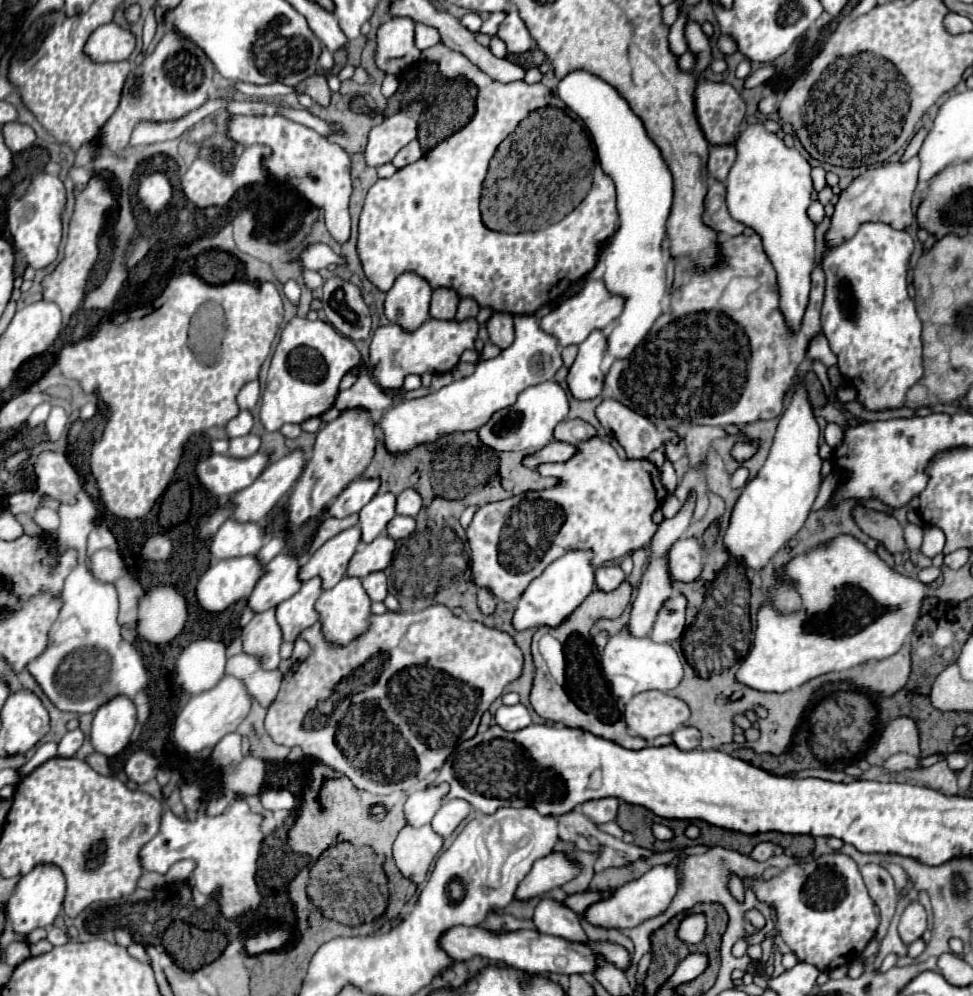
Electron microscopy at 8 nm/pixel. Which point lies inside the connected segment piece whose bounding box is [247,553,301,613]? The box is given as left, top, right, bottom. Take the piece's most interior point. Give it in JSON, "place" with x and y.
{"place":[282,579]}

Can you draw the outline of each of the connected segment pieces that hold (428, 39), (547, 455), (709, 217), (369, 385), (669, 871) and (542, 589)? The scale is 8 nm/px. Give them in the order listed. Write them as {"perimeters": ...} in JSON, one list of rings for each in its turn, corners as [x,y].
{"perimeters":[[[[417,23],[415,27],[415,43],[419,49],[427,49],[427,47],[433,47],[441,41],[439,37],[439,31],[435,27],[429,27],[429,25],[423,25],[423,23]]],[[[555,441],[555,443],[551,443],[551,445],[547,445],[545,449],[527,455],[527,457],[525,457],[525,465],[537,467],[537,465],[543,465],[543,463],[565,463],[565,461],[569,461],[575,453],[577,453],[577,447],[575,447],[575,445]]],[[[713,181],[709,185],[703,219],[715,231],[727,233],[727,235],[741,235],[743,229],[745,229],[745,225],[735,221],[729,215],[729,211],[727,211],[727,205],[725,205],[725,185],[721,181]]],[[[366,366],[361,368],[356,383],[349,389],[340,391],[334,403],[334,407],[343,411],[357,406],[367,407],[371,411],[381,411],[389,407],[393,401],[375,389],[375,383]]],[[[657,865],[657,867],[649,869],[643,877],[615,889],[611,899],[605,899],[605,901],[591,905],[585,911],[585,917],[593,925],[601,925],[601,927],[617,927],[617,929],[635,927],[639,923],[643,923],[645,919],[651,919],[651,917],[665,913],[677,893],[677,887],[679,887],[679,877],[677,877],[675,867],[673,865]]],[[[577,549],[577,551],[567,551],[563,557],[553,561],[523,593],[519,599],[517,611],[513,615],[513,627],[523,631],[529,627],[539,627],[539,625],[549,625],[557,627],[573,609],[581,605],[581,601],[597,589],[595,585],[595,569],[591,567],[593,553],[589,549]]]]}

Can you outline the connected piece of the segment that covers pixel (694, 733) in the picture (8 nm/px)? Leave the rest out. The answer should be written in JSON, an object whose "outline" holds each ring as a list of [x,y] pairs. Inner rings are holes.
{"outline":[[[681,727],[681,729],[677,729],[671,737],[673,737],[673,743],[675,743],[679,749],[691,751],[691,749],[697,749],[697,747],[699,747],[701,733],[699,733],[695,727]]]}

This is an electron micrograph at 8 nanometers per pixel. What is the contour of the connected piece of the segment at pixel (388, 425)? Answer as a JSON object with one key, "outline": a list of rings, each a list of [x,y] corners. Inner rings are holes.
{"outline":[[[517,315],[515,321],[515,343],[503,349],[495,359],[481,361],[473,375],[453,381],[427,397],[403,401],[383,411],[379,427],[383,429],[383,441],[391,453],[403,453],[419,443],[435,441],[441,433],[479,429],[493,413],[511,407],[523,389],[555,377],[563,365],[559,341],[539,327],[535,315]]]}

